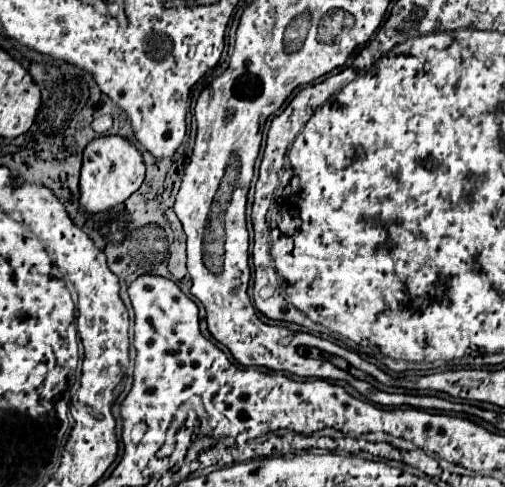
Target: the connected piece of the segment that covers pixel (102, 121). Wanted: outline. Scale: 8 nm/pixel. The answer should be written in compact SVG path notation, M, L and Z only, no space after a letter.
M104 114L104 116L98 116L98 118L92 120L92 130L98 132L98 134L104 134L104 132L108 132L112 128L112 124L114 124L112 116Z

